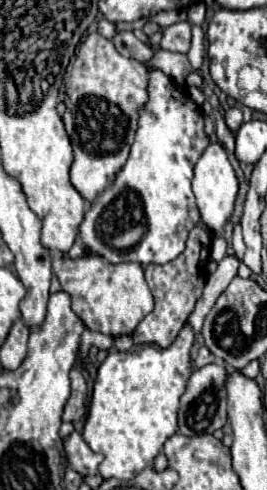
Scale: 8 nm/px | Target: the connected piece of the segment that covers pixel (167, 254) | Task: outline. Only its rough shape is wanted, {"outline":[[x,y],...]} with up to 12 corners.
{"outline":[[149,68],[125,166],[79,228],[111,264],[167,264],[201,222],[205,116]]}

